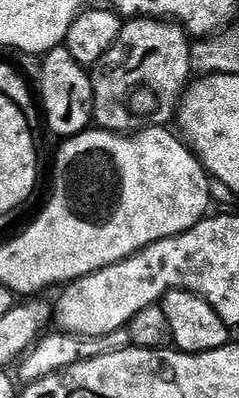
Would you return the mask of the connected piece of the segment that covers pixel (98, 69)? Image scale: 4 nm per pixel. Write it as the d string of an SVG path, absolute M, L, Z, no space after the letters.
M132 18L121 27L114 46L91 69L94 102L92 115L97 129L105 132L135 134L146 128L163 128L177 119L180 103L190 83L192 44L179 24L155 18Z

